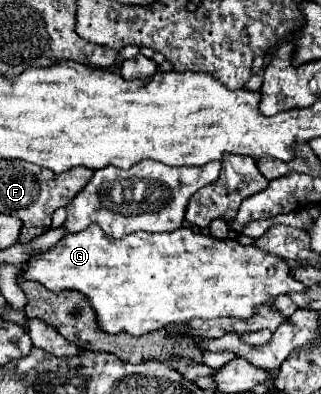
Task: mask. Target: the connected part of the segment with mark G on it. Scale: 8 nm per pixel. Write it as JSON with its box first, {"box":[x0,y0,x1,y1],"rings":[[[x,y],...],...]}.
{"box":[23,224,305,336],"rings":[[[91,224],[77,234],[65,234],[51,250],[33,254],[25,264],[23,278],[39,282],[55,294],[61,290],[81,292],[95,310],[97,324],[103,332],[127,332],[133,336],[143,336],[191,318],[247,320],[253,316],[255,306],[267,304],[279,294],[305,292],[305,286],[289,274],[289,266],[283,258],[263,252],[257,246],[241,246],[237,240],[219,240],[193,232],[191,228],[179,228],[165,234],[131,232],[117,240],[107,236],[97,224]]]}

